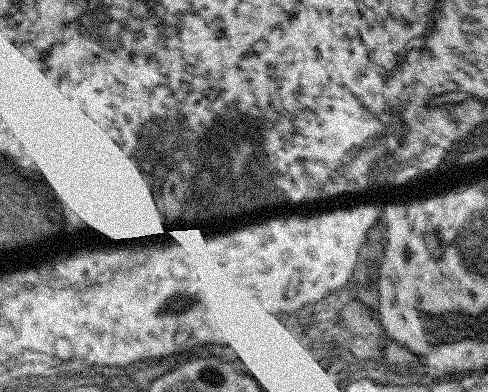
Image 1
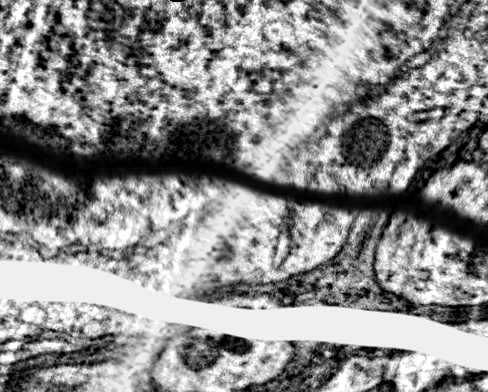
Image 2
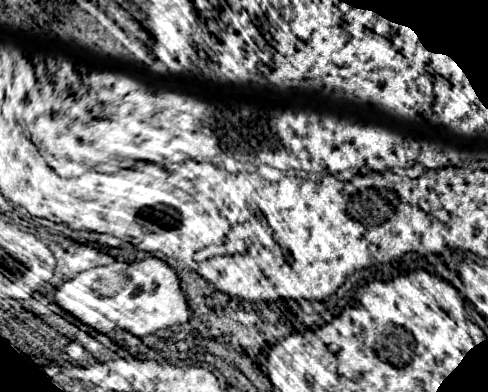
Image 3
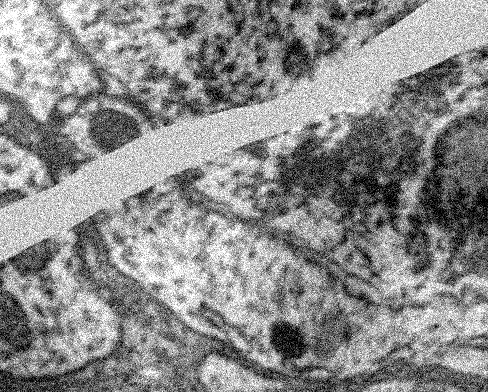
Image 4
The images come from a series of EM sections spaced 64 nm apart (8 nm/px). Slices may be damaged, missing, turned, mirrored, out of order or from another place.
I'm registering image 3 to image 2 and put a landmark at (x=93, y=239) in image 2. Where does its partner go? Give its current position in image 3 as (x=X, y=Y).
(x=42, y=136)

